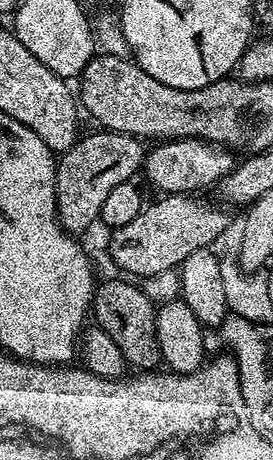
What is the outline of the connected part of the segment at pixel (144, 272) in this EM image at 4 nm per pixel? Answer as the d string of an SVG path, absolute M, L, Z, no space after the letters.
M165 195L160 199L154 205L146 204L127 227L112 230L108 238L107 248L113 262L130 278L148 279L176 270L187 255L210 248L229 225L229 217L220 204L208 205L193 195Z

